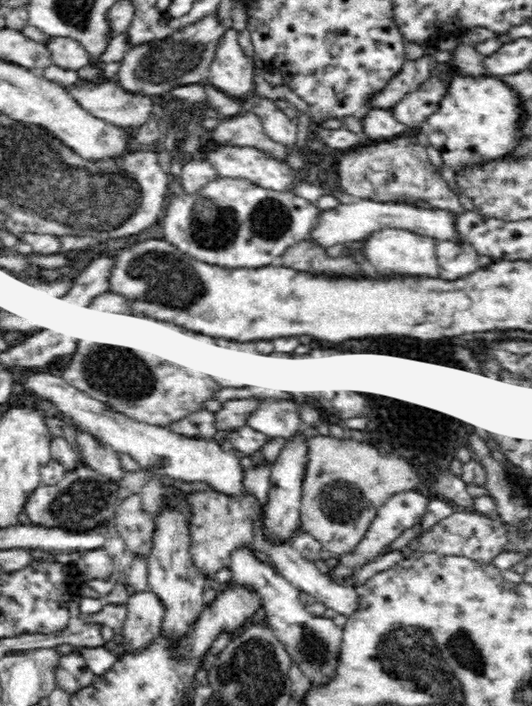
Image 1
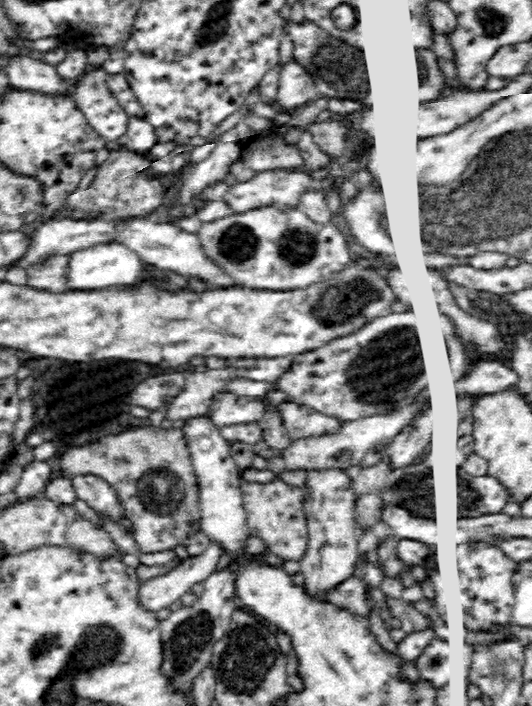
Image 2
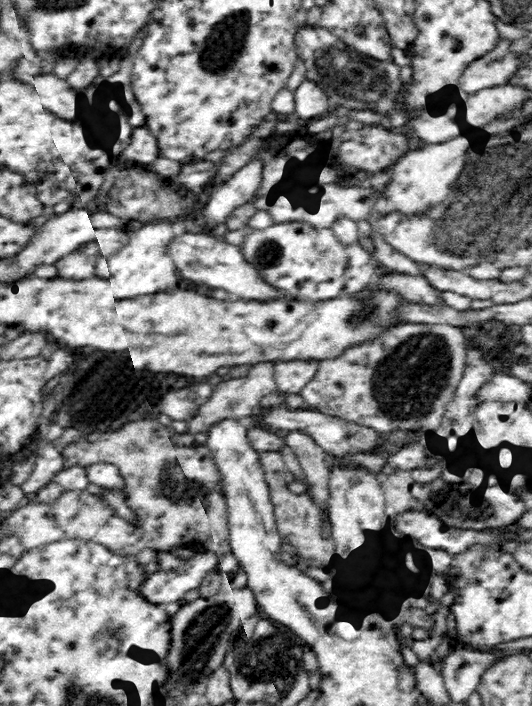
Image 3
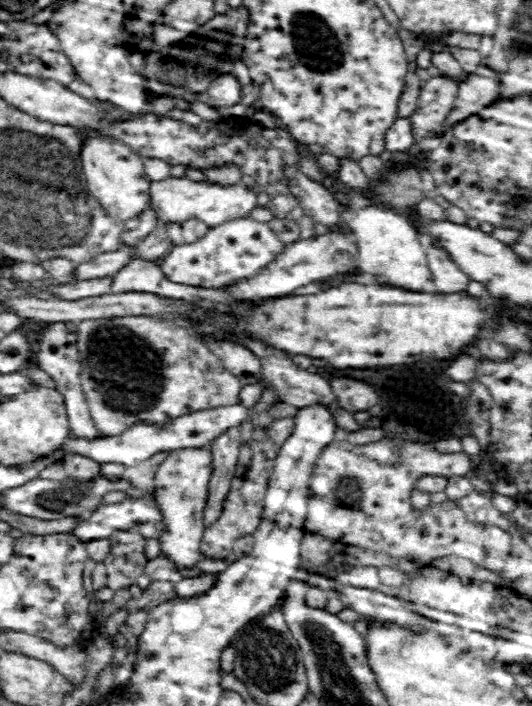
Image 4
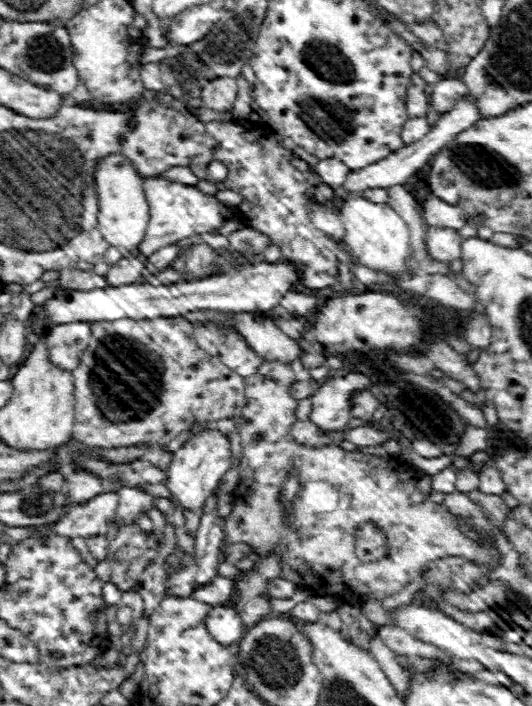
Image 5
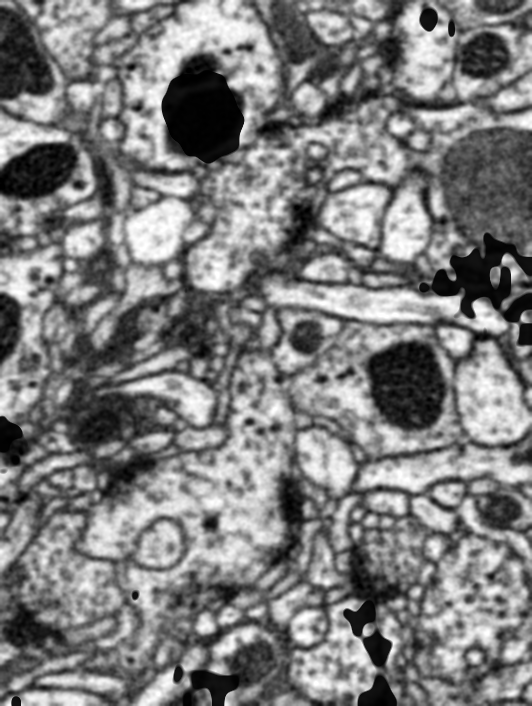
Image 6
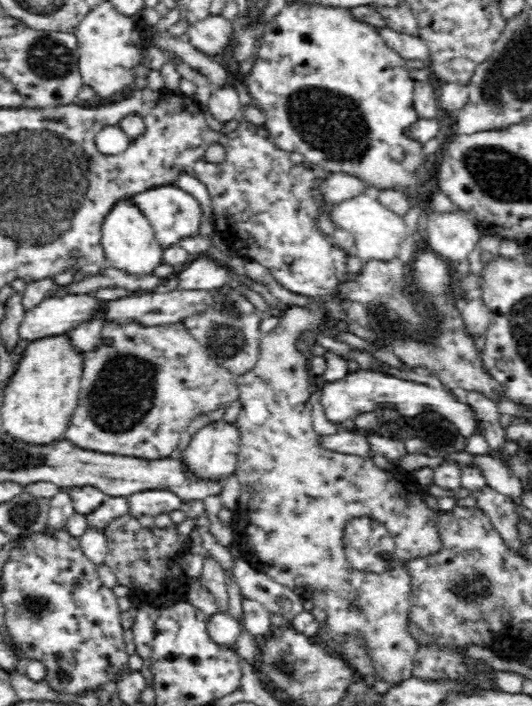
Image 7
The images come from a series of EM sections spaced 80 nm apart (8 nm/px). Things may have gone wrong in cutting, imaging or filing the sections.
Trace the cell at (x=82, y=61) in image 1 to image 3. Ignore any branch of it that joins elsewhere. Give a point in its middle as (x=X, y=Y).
(x=492, y=69)

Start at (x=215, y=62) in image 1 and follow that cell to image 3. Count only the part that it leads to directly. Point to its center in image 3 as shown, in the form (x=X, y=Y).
(x=310, y=100)

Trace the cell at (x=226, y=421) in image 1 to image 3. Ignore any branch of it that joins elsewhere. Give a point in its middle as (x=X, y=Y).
(x=312, y=457)

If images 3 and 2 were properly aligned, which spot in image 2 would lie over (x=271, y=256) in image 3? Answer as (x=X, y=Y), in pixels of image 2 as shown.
(x=240, y=249)

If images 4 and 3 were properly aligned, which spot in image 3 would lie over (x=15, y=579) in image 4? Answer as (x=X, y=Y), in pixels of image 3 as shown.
(x=520, y=589)

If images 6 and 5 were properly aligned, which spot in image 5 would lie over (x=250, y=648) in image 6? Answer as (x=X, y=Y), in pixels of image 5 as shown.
(x=281, y=648)

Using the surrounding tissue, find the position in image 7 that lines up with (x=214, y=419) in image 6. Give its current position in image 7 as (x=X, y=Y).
(x=317, y=419)

